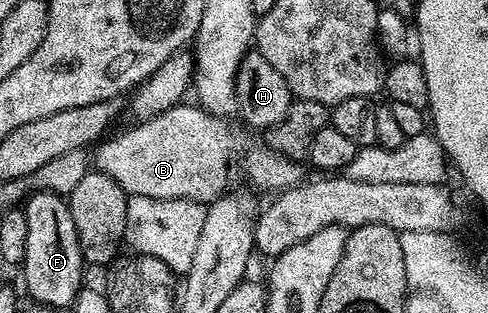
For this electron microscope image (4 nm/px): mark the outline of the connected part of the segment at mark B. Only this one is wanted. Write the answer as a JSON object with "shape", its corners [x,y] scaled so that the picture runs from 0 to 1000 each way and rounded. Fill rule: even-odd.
{"shape":[[[375,329],[203,460],[189,527],[215,565],[238,572],[262,623],[428,649],[473,601],[471,524],[496,438],[471,396],[465,377],[434,367],[404,329]]]}

